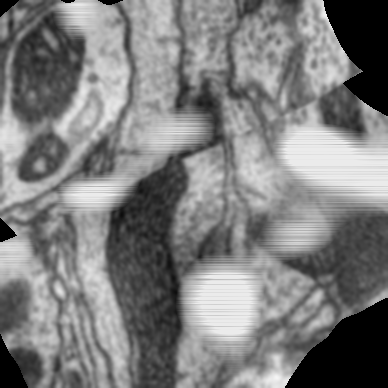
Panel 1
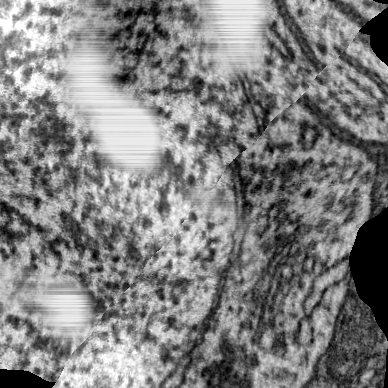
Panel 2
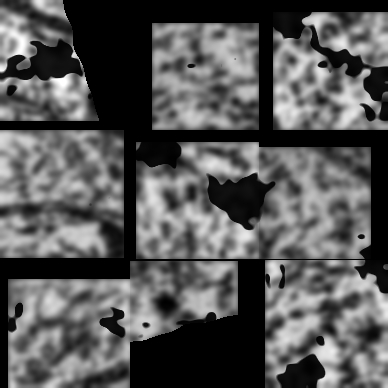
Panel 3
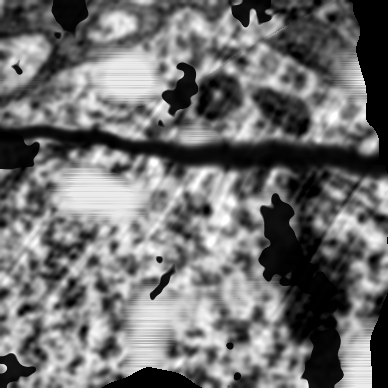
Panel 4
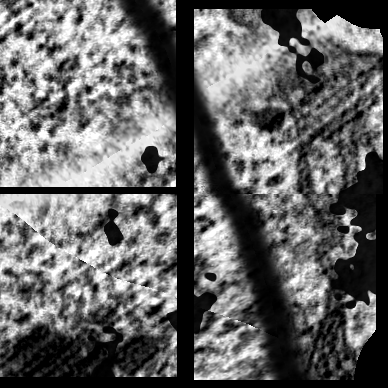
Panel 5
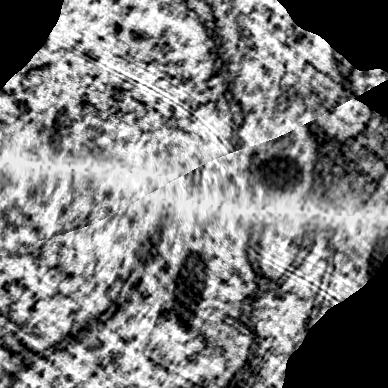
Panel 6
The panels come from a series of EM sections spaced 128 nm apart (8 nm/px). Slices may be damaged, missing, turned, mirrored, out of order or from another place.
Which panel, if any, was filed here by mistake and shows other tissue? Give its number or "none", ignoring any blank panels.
1

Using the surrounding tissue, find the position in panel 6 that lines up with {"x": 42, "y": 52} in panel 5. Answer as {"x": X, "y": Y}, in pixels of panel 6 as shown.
{"x": 91, "y": 8}

